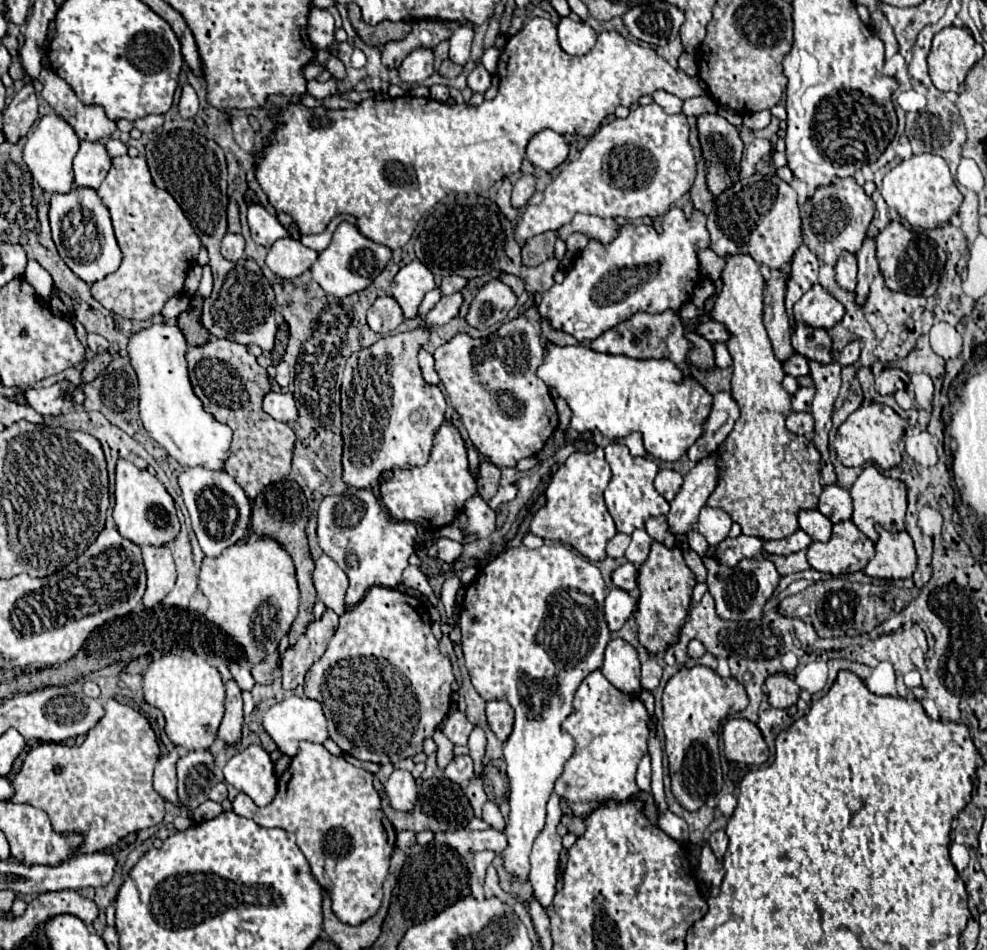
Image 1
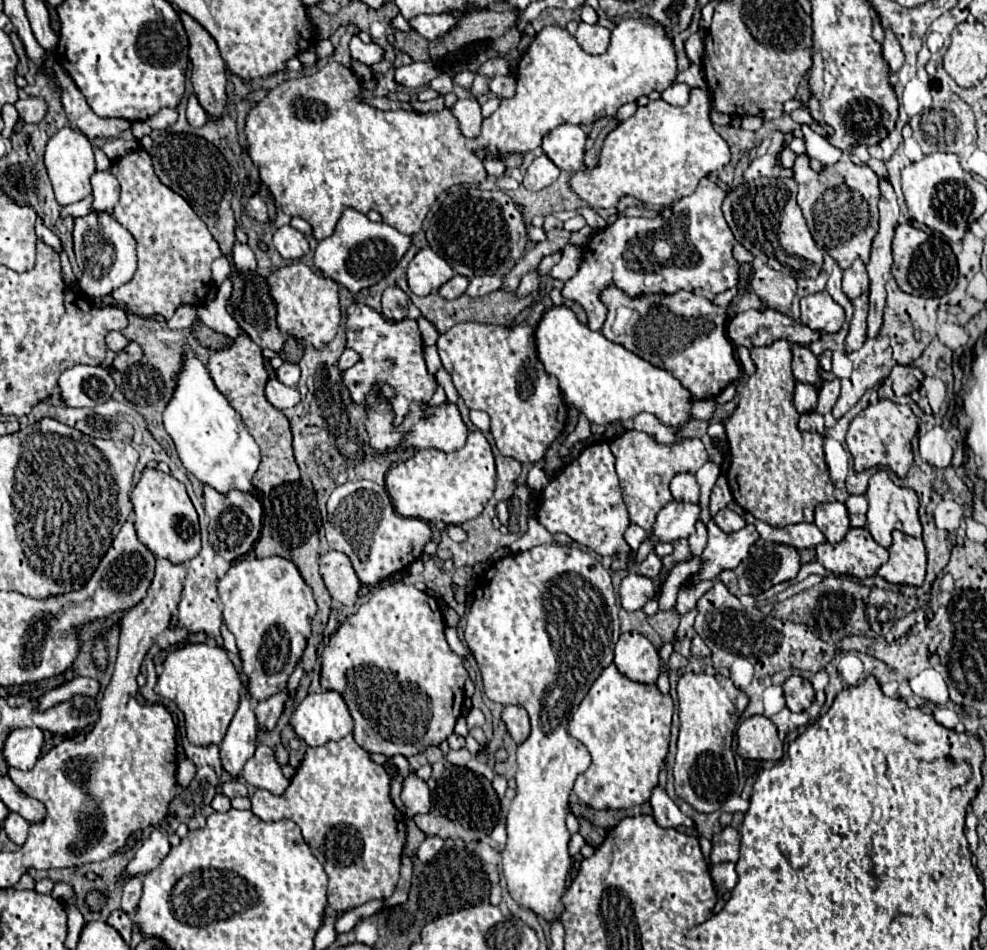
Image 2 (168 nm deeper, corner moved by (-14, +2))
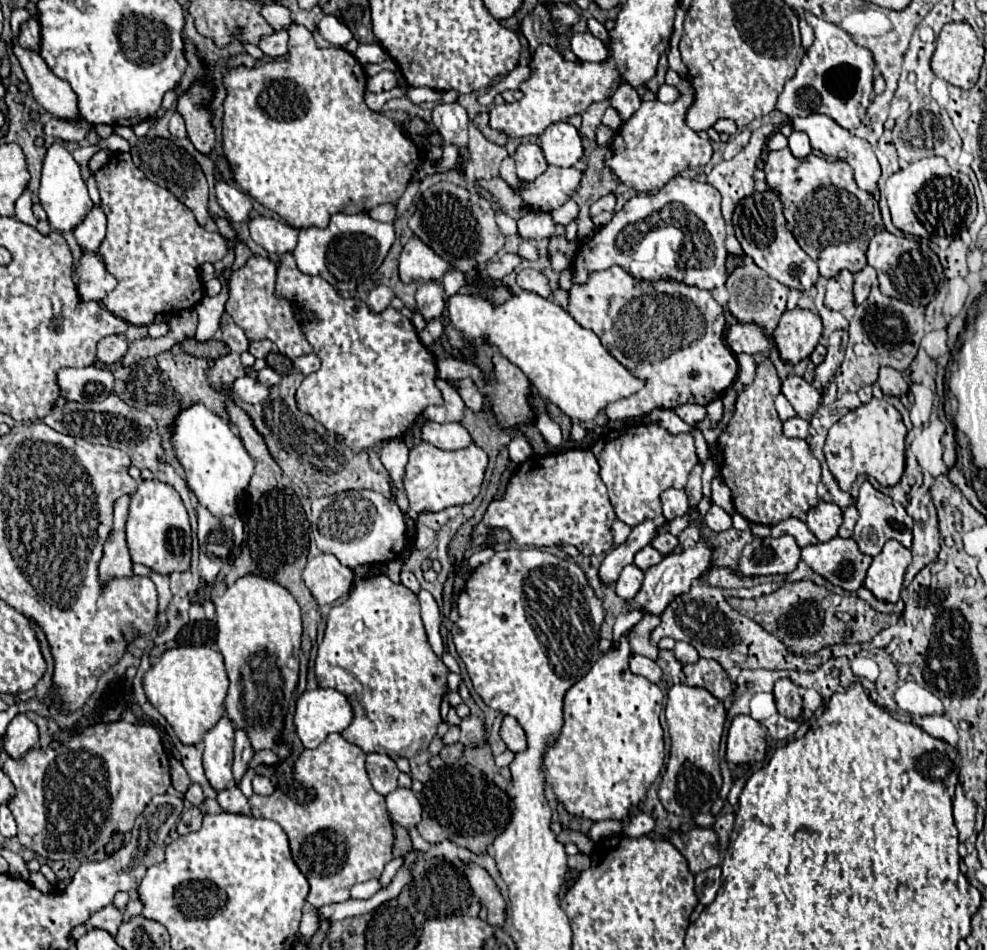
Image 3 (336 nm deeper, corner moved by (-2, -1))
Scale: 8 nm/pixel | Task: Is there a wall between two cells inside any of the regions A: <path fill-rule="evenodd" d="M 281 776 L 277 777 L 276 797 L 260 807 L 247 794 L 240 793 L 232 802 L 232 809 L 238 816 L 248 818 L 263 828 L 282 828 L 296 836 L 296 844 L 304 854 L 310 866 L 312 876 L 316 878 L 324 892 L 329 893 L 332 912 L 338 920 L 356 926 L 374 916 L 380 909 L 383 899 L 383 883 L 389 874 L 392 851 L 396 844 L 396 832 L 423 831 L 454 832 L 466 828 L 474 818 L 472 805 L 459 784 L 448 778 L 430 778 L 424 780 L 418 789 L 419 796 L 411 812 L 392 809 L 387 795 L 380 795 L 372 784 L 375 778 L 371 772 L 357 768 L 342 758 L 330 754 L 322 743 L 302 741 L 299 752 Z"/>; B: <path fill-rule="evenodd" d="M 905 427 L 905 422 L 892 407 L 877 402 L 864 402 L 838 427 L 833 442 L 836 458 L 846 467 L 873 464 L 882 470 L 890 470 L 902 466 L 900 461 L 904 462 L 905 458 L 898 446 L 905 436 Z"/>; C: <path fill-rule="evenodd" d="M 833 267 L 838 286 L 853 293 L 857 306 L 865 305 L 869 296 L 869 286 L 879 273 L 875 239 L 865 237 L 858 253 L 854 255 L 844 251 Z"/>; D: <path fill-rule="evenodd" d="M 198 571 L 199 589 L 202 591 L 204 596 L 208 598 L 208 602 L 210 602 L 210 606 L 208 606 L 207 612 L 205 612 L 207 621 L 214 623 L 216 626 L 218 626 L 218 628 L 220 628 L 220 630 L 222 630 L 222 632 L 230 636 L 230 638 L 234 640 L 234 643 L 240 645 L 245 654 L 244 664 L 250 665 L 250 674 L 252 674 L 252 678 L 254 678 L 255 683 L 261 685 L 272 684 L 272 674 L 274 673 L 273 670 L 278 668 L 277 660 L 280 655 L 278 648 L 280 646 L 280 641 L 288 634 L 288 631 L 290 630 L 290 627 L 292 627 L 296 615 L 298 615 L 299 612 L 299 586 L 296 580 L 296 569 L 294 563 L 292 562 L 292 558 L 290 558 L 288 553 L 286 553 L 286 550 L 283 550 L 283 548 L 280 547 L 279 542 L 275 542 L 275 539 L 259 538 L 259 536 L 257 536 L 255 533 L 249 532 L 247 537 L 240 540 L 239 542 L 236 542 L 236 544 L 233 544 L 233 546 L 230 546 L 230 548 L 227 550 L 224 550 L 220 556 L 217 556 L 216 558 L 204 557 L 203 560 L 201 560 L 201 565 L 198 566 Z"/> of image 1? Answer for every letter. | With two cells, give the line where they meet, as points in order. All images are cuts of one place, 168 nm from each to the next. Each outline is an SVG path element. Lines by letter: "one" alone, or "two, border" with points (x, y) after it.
A: two, border (381, 795), (381, 810), (396, 831)
B: one
C: two, border (855, 254), (857, 272), (856, 285), (853, 292)
D: two, border (277, 647), (262, 661), (250, 667)

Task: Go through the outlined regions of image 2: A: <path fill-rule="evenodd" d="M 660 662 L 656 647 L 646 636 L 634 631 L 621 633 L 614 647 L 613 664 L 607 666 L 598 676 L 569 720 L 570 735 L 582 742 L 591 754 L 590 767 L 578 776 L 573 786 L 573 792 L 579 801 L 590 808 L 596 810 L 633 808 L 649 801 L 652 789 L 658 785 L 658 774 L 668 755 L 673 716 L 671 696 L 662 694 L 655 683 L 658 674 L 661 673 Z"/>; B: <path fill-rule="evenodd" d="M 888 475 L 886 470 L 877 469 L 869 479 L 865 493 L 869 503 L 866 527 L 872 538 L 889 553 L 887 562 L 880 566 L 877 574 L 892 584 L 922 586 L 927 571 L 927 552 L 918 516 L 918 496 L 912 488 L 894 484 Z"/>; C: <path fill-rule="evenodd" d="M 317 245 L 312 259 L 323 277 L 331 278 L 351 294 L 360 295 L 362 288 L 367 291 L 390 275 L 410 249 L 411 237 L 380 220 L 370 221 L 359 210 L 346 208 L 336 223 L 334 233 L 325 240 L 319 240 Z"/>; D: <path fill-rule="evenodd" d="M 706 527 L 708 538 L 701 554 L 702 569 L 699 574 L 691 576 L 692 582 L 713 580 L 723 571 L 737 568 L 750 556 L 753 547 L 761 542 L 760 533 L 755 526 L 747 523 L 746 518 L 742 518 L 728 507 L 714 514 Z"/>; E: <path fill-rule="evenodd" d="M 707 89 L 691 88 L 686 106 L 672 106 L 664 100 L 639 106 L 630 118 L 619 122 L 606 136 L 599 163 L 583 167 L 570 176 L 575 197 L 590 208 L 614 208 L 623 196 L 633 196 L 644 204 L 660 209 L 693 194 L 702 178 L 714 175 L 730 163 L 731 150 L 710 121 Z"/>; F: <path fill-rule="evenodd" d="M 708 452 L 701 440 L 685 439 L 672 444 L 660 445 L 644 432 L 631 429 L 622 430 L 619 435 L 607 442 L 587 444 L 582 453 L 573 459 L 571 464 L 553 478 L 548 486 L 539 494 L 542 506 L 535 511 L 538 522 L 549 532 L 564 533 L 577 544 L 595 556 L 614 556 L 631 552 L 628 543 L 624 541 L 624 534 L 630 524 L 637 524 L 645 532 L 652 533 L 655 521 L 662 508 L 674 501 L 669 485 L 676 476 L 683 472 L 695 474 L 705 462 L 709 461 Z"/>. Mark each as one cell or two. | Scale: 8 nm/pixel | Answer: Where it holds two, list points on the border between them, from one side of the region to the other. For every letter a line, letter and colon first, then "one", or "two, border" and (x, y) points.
A: two, border (614, 663), (614, 666), (629, 679), (640, 683), (655, 683)
B: two, border (921, 537), (895, 529), (891, 533), (892, 541), (888, 548)
C: one
D: two, border (711, 520), (726, 532), (736, 531), (747, 523)
E: one
F: two, border (608, 442), (610, 451), (614, 456), (614, 468), (622, 501), (631, 523)

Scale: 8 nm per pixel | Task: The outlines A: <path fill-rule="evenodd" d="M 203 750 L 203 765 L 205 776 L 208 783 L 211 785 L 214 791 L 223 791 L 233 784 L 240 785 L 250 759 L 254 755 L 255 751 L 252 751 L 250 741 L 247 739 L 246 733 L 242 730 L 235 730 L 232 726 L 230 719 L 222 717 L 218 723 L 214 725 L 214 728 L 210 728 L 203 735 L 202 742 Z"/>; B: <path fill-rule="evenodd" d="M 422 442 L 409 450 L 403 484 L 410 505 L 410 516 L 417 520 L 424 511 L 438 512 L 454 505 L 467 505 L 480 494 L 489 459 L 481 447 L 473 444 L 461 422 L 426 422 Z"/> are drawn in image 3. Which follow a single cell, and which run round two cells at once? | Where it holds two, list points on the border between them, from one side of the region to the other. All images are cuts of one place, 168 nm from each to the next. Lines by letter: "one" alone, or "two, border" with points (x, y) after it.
A: two, border (236, 731), (234, 733), (231, 762), (231, 773), (235, 783)
B: two, border (423, 441), (426, 440), (435, 446), (447, 450), (458, 450), (472, 444)

